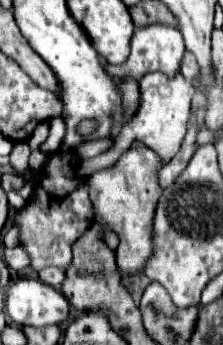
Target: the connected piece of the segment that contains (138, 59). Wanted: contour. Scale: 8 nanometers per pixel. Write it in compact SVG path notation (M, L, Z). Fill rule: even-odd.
M154 23L154 25L148 25L148 27L136 29L134 37L132 37L132 53L130 53L128 61L124 65L120 65L120 67L114 67L114 65L106 63L106 71L110 73L110 77L114 81L116 79L120 81L120 79L126 79L126 77L138 81L140 77L144 77L150 71L162 71L162 73L172 77L180 69L182 55L184 55L184 41L182 41L180 31L174 29L174 27L168 27L168 25Z

